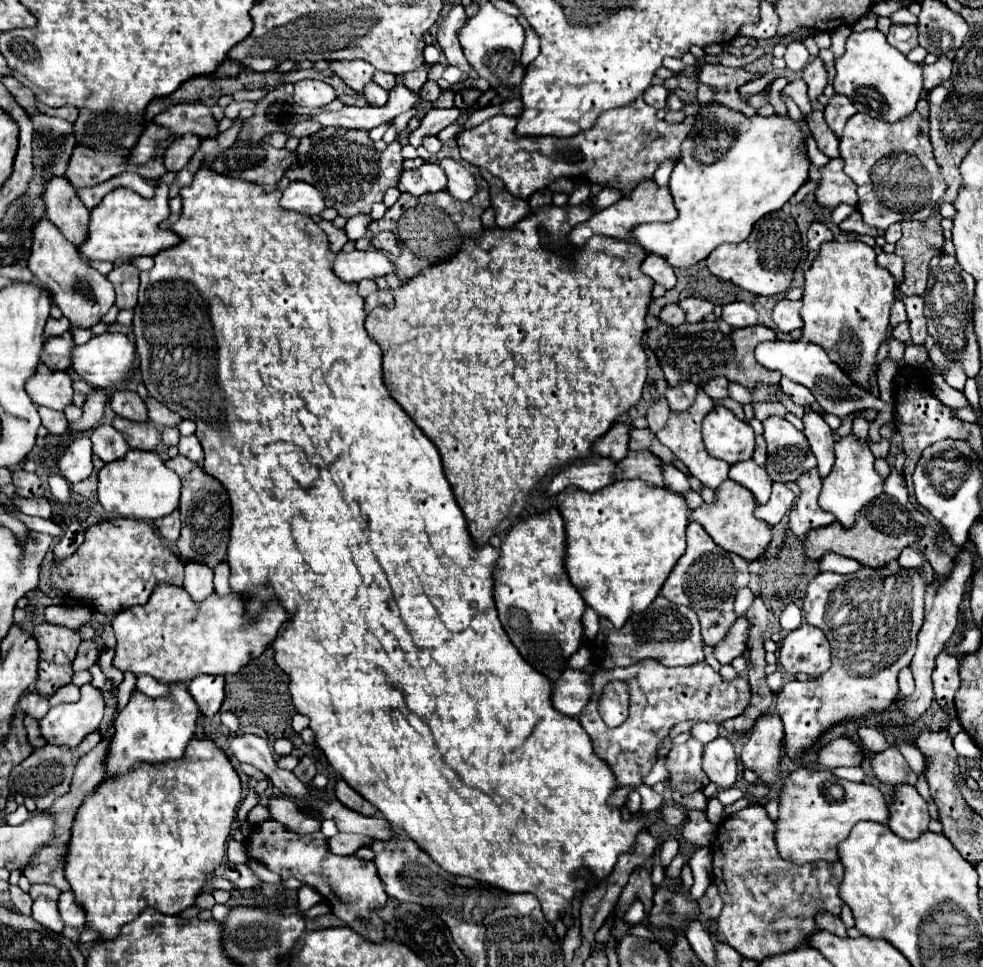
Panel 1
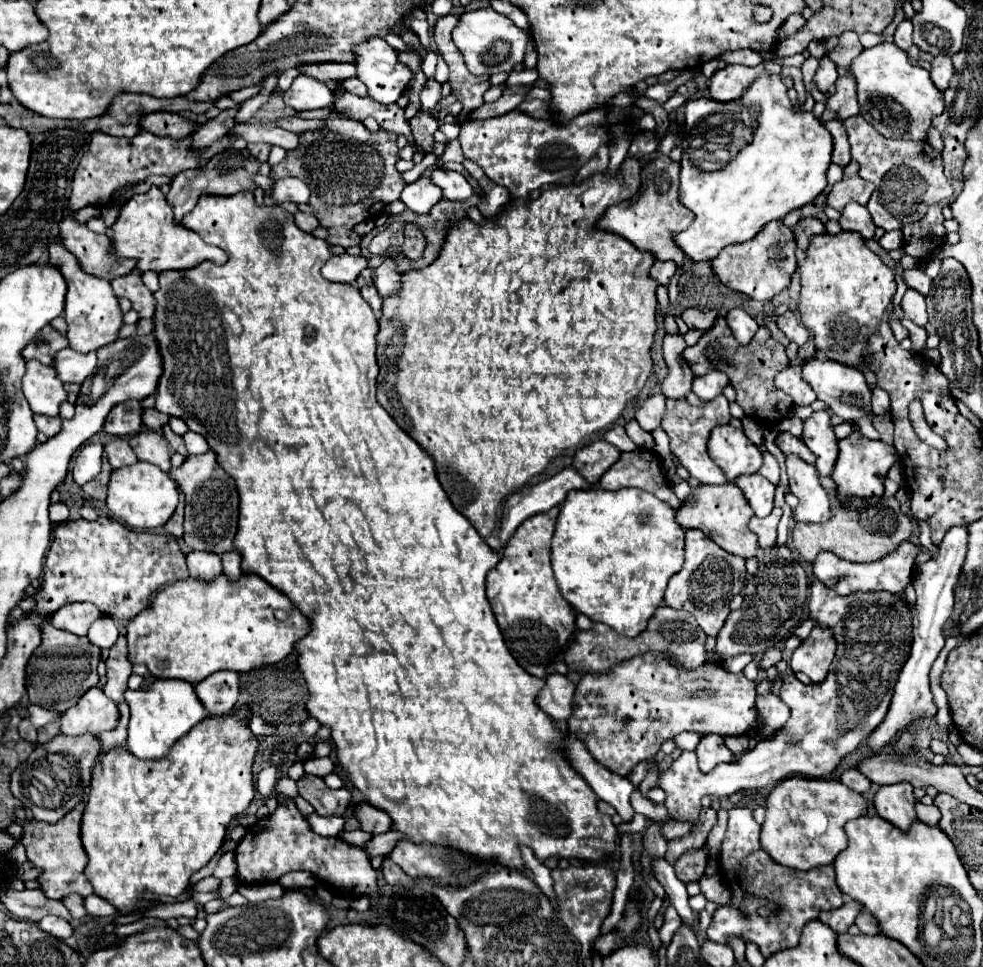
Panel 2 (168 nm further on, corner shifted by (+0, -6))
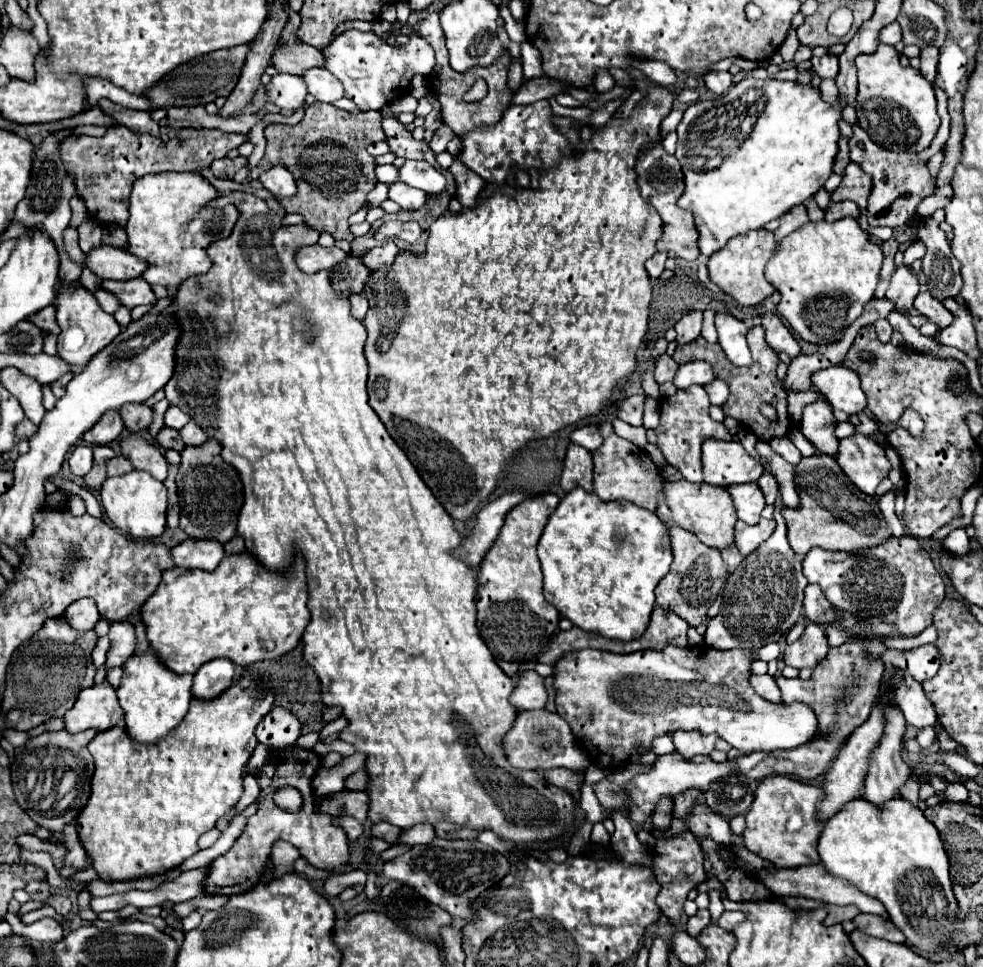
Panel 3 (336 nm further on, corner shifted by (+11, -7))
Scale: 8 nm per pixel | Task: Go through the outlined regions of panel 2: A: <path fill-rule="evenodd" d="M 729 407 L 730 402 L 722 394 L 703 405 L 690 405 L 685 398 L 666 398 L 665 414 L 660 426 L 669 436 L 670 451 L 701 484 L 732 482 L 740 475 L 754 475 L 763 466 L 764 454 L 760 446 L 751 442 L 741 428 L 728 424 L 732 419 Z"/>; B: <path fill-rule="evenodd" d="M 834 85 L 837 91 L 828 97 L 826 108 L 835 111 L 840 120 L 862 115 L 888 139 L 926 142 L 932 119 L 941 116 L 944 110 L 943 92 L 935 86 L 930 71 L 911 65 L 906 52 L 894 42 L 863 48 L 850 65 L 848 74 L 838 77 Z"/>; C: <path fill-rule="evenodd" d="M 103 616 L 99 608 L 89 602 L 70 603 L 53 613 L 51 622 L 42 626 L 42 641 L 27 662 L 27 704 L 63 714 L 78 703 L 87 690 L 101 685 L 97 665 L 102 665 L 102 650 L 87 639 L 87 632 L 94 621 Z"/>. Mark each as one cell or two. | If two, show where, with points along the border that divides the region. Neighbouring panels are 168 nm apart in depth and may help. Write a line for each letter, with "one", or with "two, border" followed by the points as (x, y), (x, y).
A: two, border (727, 424), (719, 424), (710, 432), (706, 446), (708, 456), (728, 480)
B: two, border (848, 74), (850, 73), (856, 81), (856, 96), (860, 113)
C: two, border (51, 621), (58, 628), (86, 636)

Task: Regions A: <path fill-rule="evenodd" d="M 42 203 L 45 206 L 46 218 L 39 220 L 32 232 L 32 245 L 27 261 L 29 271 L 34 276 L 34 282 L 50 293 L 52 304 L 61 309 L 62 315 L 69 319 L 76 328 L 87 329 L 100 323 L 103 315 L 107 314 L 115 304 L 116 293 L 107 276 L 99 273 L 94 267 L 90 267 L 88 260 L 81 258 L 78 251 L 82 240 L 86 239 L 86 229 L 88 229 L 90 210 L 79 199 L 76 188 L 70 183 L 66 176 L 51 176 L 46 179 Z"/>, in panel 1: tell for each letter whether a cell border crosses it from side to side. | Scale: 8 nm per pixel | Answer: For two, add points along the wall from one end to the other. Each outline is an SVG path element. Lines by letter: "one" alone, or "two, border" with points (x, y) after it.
A: two, border (45, 218), (61, 233), (77, 248)

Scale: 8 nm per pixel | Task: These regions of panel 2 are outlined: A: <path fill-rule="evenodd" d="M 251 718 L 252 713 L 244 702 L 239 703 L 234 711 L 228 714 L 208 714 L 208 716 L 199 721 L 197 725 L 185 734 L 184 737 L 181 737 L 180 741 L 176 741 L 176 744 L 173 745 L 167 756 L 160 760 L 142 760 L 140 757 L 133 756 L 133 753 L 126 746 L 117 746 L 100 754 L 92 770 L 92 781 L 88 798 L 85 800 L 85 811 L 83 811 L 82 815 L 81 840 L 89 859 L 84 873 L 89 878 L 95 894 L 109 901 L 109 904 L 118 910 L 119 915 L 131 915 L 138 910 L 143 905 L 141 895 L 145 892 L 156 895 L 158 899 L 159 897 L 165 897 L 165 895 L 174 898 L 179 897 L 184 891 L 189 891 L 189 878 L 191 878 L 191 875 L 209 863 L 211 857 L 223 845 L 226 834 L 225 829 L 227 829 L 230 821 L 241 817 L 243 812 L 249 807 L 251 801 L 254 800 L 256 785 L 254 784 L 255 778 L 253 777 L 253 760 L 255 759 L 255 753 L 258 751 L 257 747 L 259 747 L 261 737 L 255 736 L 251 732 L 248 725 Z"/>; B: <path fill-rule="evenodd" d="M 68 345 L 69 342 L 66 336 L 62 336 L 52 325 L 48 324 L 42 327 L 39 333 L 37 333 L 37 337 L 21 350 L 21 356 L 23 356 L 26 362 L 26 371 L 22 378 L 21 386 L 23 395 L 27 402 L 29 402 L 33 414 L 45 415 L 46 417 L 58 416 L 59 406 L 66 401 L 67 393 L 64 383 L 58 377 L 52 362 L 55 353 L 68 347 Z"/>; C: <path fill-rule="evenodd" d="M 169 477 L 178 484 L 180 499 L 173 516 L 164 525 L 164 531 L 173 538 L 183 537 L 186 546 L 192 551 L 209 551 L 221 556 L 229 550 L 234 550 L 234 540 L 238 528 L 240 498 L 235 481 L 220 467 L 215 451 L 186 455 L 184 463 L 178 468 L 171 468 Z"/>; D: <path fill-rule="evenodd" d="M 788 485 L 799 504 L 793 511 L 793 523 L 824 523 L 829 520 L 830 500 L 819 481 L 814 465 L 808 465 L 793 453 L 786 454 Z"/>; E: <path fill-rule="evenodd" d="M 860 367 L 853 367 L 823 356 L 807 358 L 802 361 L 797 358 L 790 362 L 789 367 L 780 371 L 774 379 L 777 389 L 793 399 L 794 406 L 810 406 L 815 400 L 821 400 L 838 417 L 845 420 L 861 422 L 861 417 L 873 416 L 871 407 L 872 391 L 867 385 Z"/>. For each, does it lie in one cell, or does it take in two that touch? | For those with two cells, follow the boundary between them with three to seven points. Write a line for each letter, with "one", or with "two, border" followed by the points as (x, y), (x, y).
A: one
B: two, border (26, 362), (30, 359), (36, 359), (43, 364), (51, 366)
C: two, border (181, 492), (185, 500), (182, 536)
D: one
E: two, border (805, 360), (801, 365), (801, 376), (810, 385), (817, 398)

